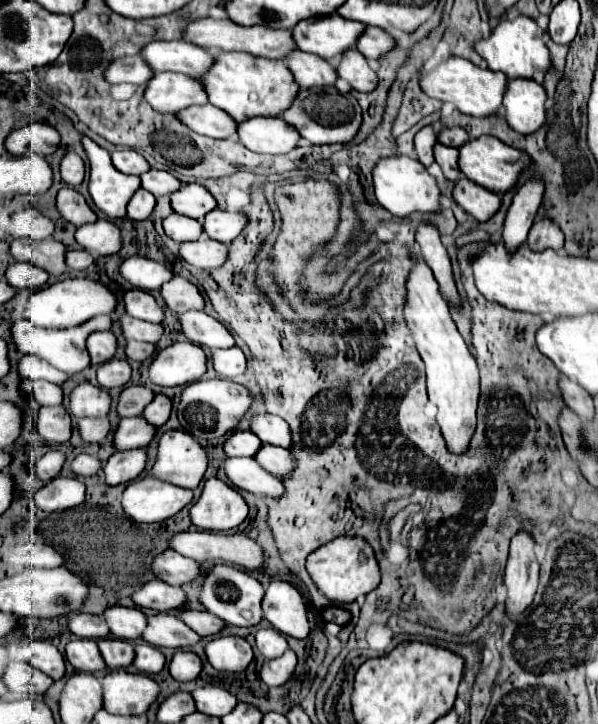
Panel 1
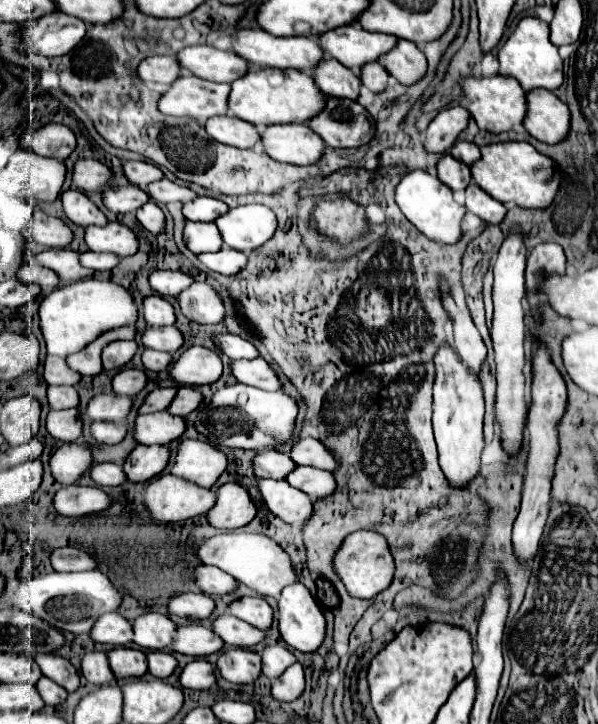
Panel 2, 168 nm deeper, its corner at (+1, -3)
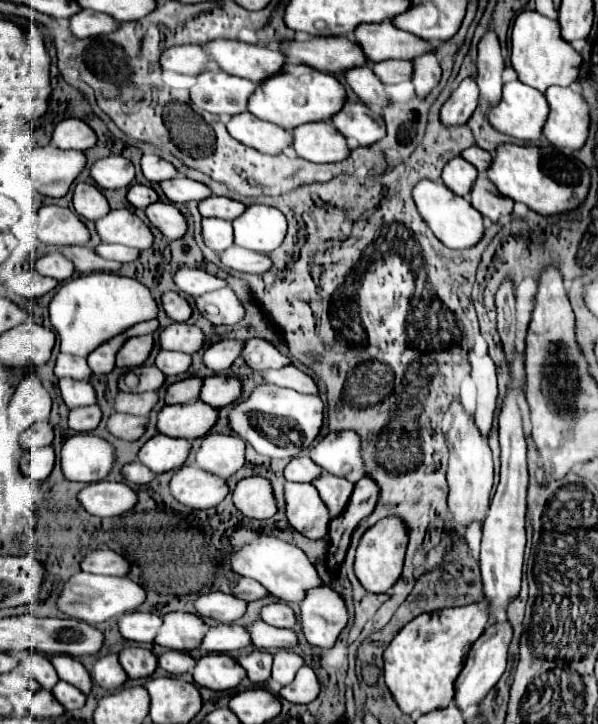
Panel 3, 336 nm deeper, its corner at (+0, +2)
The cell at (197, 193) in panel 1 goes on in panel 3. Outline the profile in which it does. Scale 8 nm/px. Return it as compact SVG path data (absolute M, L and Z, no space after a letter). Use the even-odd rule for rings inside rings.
M210 196L198 204L198 210L204 218L222 218L222 220L234 220L244 212L244 204L224 198L224 196Z

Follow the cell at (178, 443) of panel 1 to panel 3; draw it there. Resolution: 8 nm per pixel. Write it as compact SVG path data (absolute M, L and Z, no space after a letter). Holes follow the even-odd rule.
M206 434L196 452L194 464L214 476L228 478L244 464L244 440L238 436Z

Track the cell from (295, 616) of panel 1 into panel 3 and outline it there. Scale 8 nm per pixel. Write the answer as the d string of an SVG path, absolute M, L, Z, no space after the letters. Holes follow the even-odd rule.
M326 586L310 588L300 602L300 624L308 644L332 648L348 622L348 610L338 592Z

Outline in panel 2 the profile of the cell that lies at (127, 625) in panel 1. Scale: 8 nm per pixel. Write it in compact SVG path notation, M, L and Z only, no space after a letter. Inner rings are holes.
M147 613L133 621L133 629L135 629L135 643L139 647L159 651L171 645L171 639L175 637L177 631L177 623L173 623L167 615Z

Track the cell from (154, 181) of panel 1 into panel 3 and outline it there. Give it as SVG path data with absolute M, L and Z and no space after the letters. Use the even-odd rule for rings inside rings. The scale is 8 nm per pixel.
M176 176L176 178L164 180L164 182L160 182L160 186L162 186L162 192L166 194L166 198L170 202L174 202L174 204L176 202L184 204L184 202L190 202L190 200L200 202L200 200L210 196L208 186L204 186L200 182L194 182L194 180L186 178L186 176Z

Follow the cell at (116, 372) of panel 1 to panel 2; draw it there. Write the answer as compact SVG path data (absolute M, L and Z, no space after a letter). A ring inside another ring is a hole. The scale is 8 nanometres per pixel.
M121 369L115 377L113 377L113 391L117 395L137 395L143 391L143 387L147 385L147 375L141 369Z

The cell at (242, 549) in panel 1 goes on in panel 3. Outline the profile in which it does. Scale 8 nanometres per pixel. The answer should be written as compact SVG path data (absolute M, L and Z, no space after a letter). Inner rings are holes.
M258 536L240 550L234 550L230 554L230 566L236 574L258 580L272 596L282 602L300 602L308 588L316 588L322 584L306 554L276 536Z

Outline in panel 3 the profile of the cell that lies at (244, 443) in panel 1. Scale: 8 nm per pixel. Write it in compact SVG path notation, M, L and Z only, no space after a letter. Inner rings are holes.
M298 456L296 460L290 460L284 468L284 478L292 482L312 482L314 478L320 476L320 468L308 458L308 456Z

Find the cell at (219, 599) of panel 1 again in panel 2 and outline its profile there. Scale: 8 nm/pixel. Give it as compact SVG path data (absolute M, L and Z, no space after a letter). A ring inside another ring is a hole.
M253 597L237 599L235 603L231 603L229 613L247 621L249 625L263 629L263 631L267 631L273 623L273 607L263 597L259 597L259 599L253 599Z

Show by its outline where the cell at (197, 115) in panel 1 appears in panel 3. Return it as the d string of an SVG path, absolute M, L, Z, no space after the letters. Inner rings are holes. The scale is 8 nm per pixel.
M250 112L232 116L226 130L244 146L252 146L264 154L280 154L290 146L290 132L276 124L264 122Z

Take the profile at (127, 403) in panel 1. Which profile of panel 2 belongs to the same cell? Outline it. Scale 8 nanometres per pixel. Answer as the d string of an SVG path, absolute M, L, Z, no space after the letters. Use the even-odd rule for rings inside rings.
M167 387L167 389L155 389L145 397L145 403L141 405L139 413L155 413L155 411L165 411L171 401L177 395L177 387Z

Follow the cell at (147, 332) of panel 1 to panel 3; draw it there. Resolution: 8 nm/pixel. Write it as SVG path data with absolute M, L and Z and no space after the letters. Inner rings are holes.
M174 322L166 328L158 330L158 340L162 350L178 350L184 354L194 354L202 348L204 336L198 326L190 326L186 322Z

